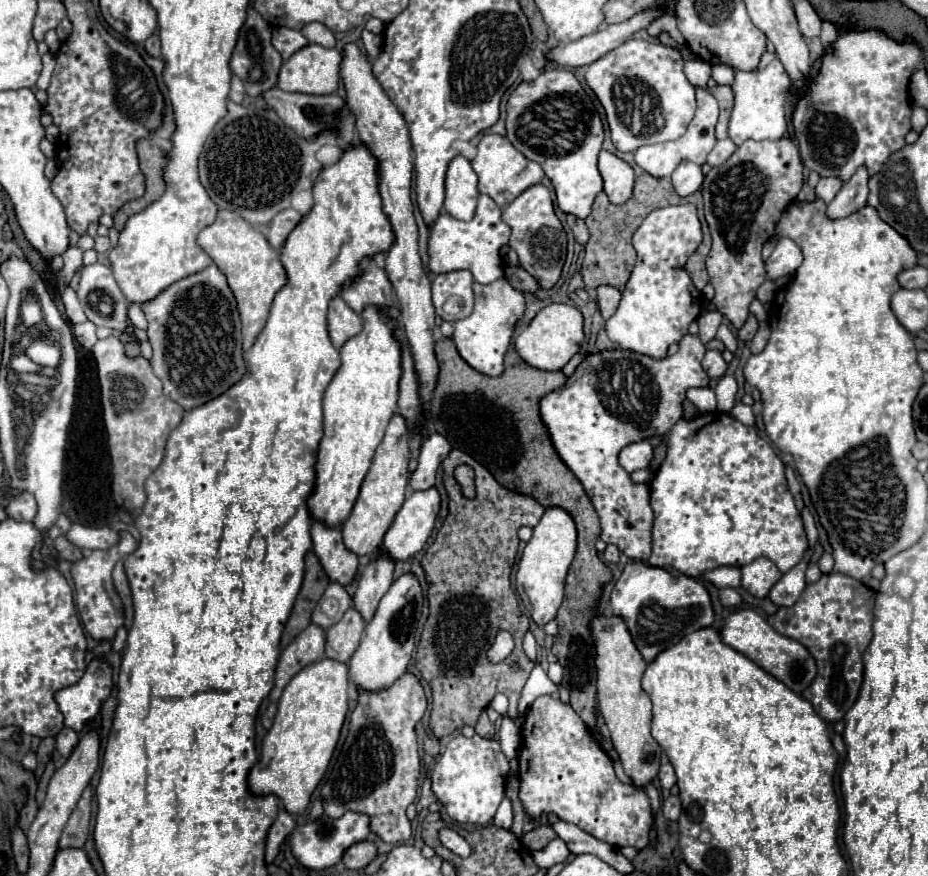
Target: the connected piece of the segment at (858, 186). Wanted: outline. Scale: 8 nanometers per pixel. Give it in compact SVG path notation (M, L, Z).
M859 167L855 171L855 175L843 183L837 197L829 203L827 215L831 219L841 219L841 217L855 213L859 207L863 207L867 203L867 195L869 195L867 183L869 183L867 167Z

